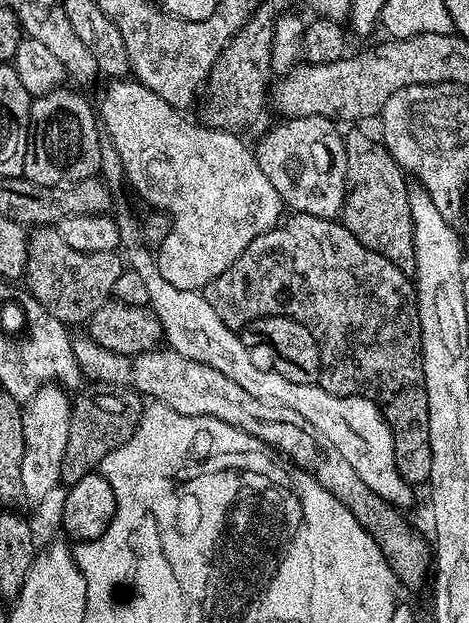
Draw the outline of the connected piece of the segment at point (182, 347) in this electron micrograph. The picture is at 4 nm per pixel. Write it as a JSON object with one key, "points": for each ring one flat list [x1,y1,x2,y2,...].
{"points":[[142,253,137,259,128,259,125,265,138,273,145,282,148,307,159,317,162,336,170,350,193,361,202,362,203,365,210,365,255,397,295,409,310,421,331,445,335,445,335,449,350,462,351,469,354,469,359,479,373,493,378,493,379,497,383,497,398,509,406,509,405,507,412,505,415,499,414,486,399,473,394,455,393,434,375,403,361,395,327,393,319,383,291,381,271,367,259,367,252,357,252,350,243,345,240,334,234,328,223,324,202,292,176,289,175,285,164,280,154,254]]}

